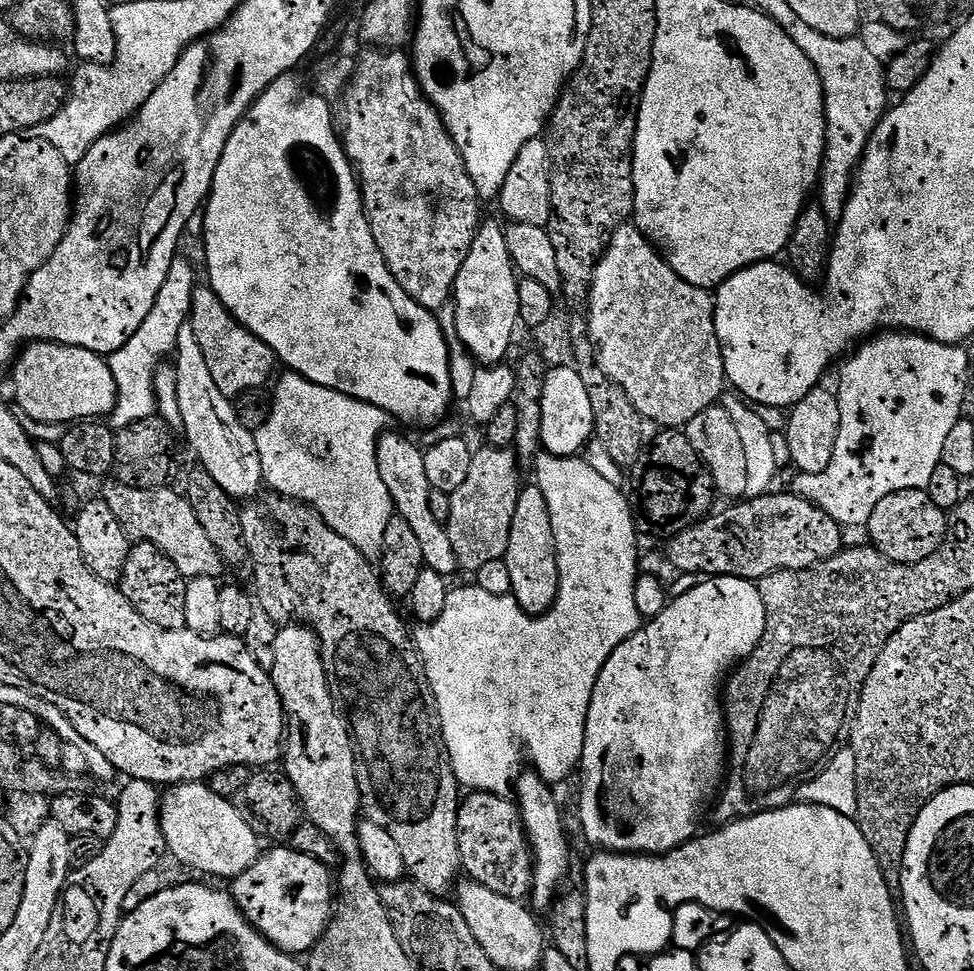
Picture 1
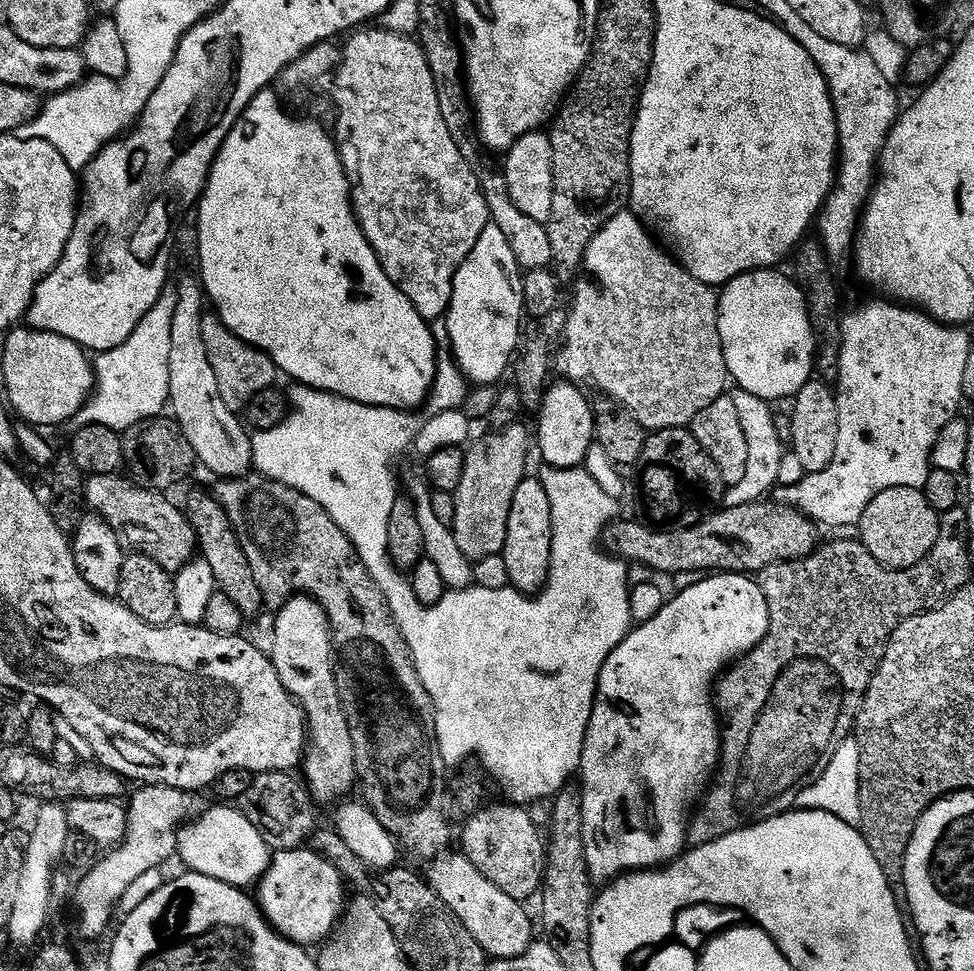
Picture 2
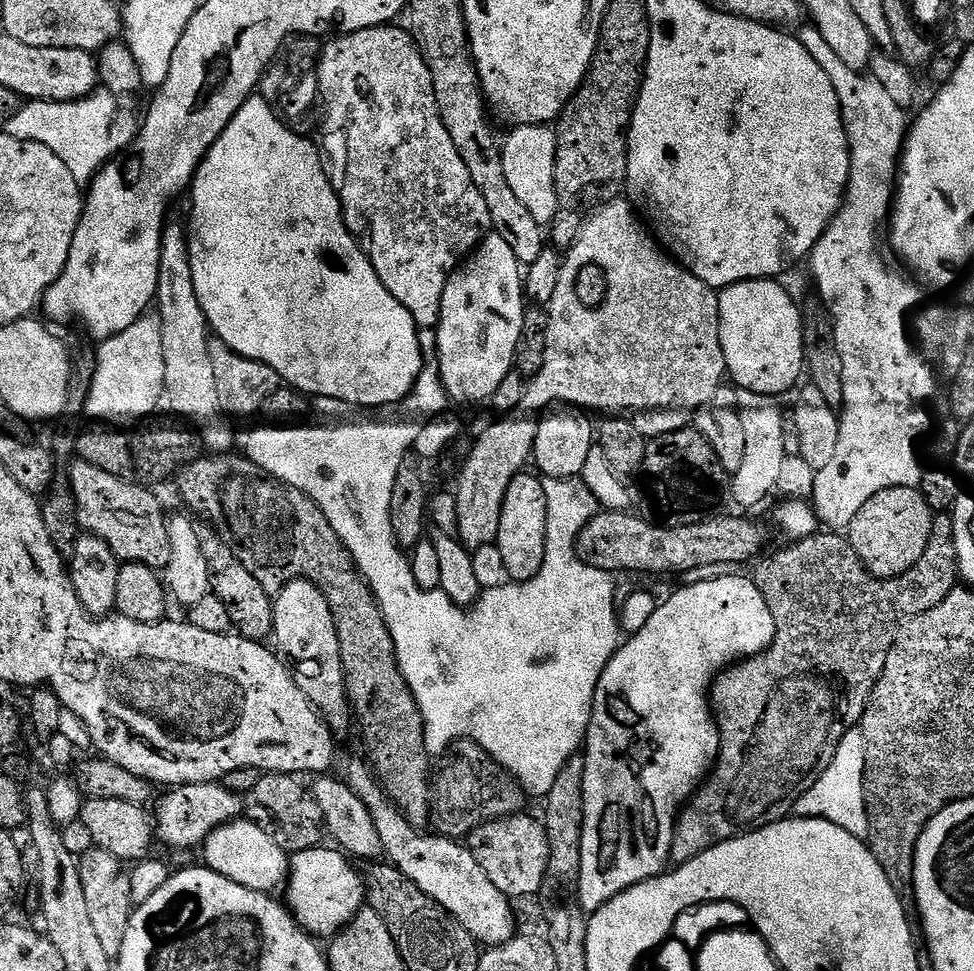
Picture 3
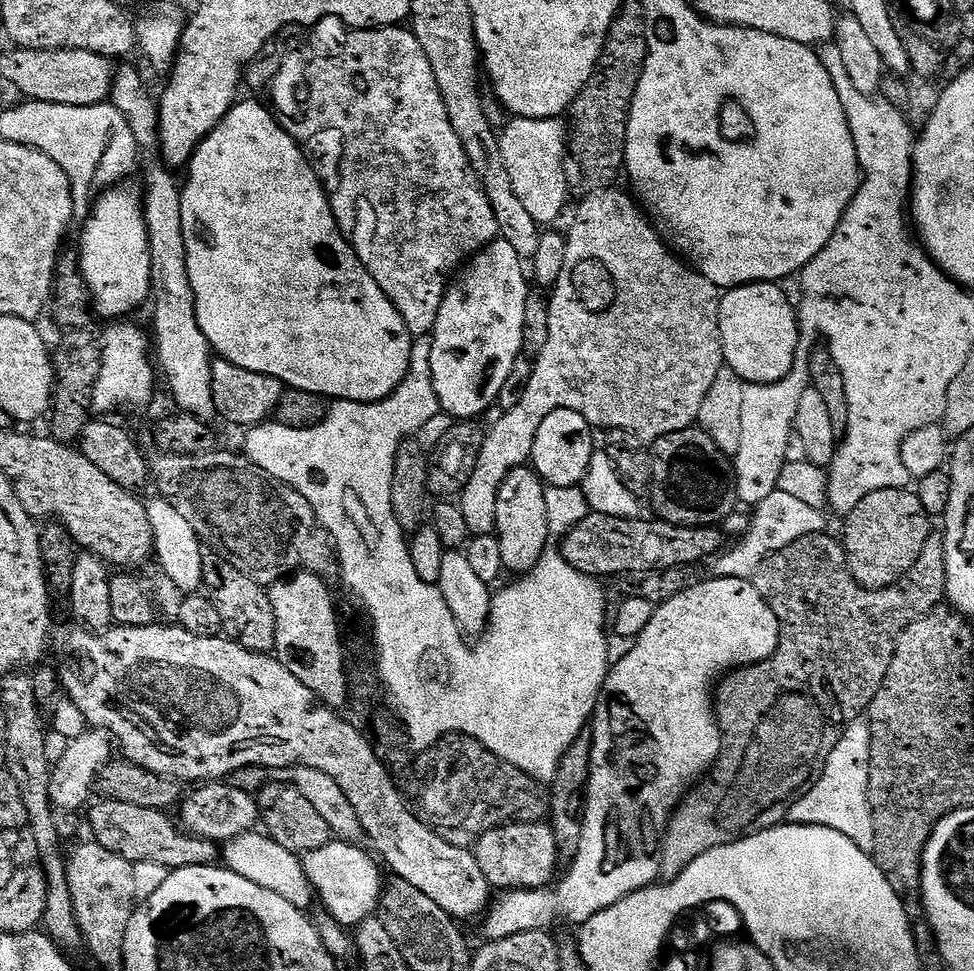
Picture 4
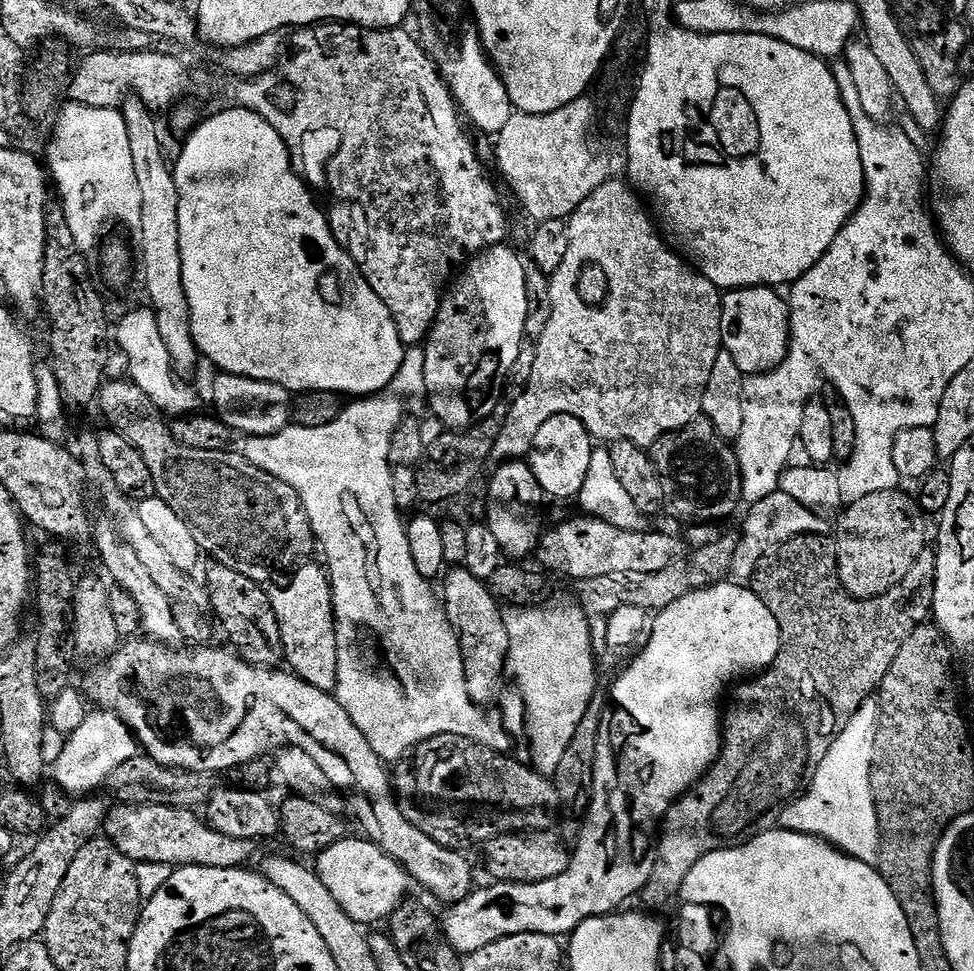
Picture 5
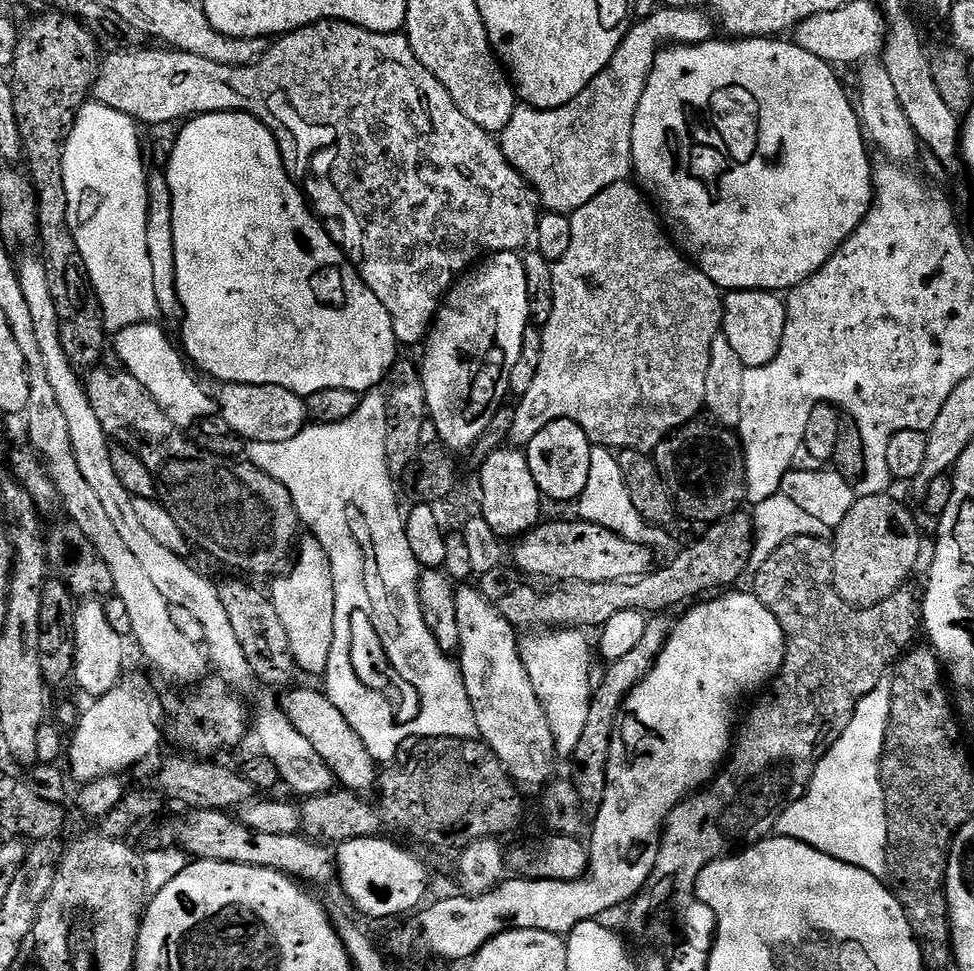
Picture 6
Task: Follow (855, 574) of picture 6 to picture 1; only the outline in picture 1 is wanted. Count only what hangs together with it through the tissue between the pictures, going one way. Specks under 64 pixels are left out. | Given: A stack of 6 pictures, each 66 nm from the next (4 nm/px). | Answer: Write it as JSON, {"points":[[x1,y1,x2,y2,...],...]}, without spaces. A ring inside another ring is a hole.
{"points":[[923,488,914,490,898,490,894,494,886,494,878,506,874,506,874,514,870,514,866,531,871,547,899,564,917,564,922,558,930,558,948,533,948,512,934,506]]}

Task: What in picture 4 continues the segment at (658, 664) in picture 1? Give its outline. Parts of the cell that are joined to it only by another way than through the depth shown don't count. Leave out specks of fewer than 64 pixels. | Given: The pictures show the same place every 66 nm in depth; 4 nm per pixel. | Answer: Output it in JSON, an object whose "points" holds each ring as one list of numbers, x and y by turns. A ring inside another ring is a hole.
{"points":[[718,578,717,580,701,579,701,584,689,583,674,598,663,601,653,611,650,622,643,628,640,635,635,637,632,649,621,658,620,661,613,663,608,670,608,677,604,680,604,685,600,691,600,697,596,703,596,711,593,712,590,721,590,731,592,734,592,753,590,754,590,774,588,775,588,787,586,789,586,799,584,801,584,825,582,826,582,842,576,851,576,857,570,862,568,873,564,877,559,877,555,887,547,888,517,888,515,890,504,890,500,896,491,901,486,909,484,920,484,940,491,942,510,938,514,934,523,932,539,932,551,929,551,924,556,924,560,919,564,919,568,924,582,926,594,914,614,906,622,898,634,894,643,888,650,888,657,883,660,876,660,841,664,838,664,831,668,829,668,820,672,812,679,806,681,800,699,785,712,770,720,753,720,728,716,725,716,713,714,711,714,685,725,674,731,673,737,668,744,668,748,664,760,664,763,660,768,660,774,654,774,650,780,641,780,623,770,610,770,606,758,594,755,583,752,580,739,580,738,578]]}

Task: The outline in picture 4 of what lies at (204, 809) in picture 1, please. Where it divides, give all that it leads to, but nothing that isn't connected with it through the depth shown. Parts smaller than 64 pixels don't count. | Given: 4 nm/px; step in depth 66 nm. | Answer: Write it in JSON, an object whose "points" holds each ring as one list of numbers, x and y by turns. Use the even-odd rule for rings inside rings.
{"points":[[250,831,246,835,240,835,236,839,227,841,222,848,222,860,225,867,236,874,280,894,286,902,290,902,296,909,309,911,311,904,315,903,315,892,306,878,303,859,284,846,278,845,265,833]]}

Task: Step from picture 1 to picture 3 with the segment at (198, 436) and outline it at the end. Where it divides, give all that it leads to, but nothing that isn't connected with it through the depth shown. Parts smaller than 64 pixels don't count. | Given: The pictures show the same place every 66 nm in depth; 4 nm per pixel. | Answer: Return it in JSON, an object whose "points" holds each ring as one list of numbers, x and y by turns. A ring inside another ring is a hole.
{"points":[[169,223,161,238,160,265,155,303,160,304,158,317,162,330,162,351,165,359,166,404,198,433,199,439,212,454,233,451,229,421,220,411,218,390,214,387,214,369,210,366,208,342,210,329,194,290,194,274,190,270,188,238,183,227]]}

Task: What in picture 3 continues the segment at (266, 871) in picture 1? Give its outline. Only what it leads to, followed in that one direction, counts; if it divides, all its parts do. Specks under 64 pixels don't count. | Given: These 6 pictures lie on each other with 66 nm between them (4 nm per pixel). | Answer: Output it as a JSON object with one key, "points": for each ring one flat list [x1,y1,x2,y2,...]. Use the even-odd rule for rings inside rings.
{"points":[[324,847,291,853,286,881,286,908,297,924,313,938,335,936,366,904,366,884,361,874,359,876,352,869,353,861,335,847]]}

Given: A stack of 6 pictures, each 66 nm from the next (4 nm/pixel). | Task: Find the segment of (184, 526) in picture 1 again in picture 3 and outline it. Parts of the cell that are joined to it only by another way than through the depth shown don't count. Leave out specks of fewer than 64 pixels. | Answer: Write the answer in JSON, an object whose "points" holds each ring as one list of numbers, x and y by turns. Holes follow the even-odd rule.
{"points":[[81,459,72,464,71,474,77,522,85,533,102,538,117,561,144,564,157,570,168,567,172,549,168,542,166,512,160,509,154,493,147,492,143,483,131,484,131,479,106,474,106,470,98,470,98,466,90,466]]}

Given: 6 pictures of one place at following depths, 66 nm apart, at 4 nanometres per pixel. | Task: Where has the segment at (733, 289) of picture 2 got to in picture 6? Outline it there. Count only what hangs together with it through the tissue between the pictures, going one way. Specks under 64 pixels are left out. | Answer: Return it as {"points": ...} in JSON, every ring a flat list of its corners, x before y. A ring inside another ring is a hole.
{"points":[[732,290,724,296,722,335,730,342,730,346,734,346,745,368,757,368,774,362,778,346,782,346,787,313,787,303,775,292]]}

